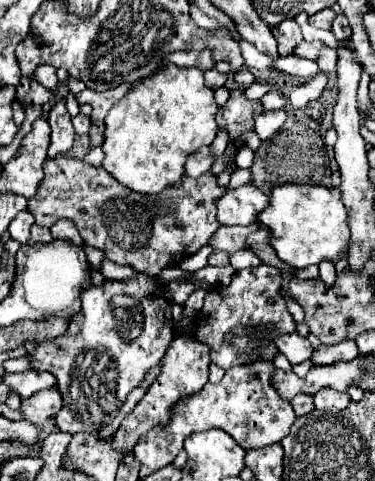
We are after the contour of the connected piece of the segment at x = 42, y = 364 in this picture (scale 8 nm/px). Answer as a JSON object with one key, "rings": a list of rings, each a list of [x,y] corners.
{"rings":[[[140,274],[138,278],[120,280],[120,282],[106,280],[104,286],[92,286],[86,292],[82,292],[82,308],[70,318],[68,332],[52,342],[40,344],[32,354],[34,370],[52,372],[58,378],[58,388],[60,388],[64,406],[56,414],[56,426],[62,432],[76,434],[76,432],[88,430],[88,424],[92,424],[92,416],[90,416],[92,404],[122,406],[126,396],[140,386],[140,382],[146,378],[150,368],[160,364],[172,338],[174,338],[172,302],[160,284],[150,282],[150,276]]]}

